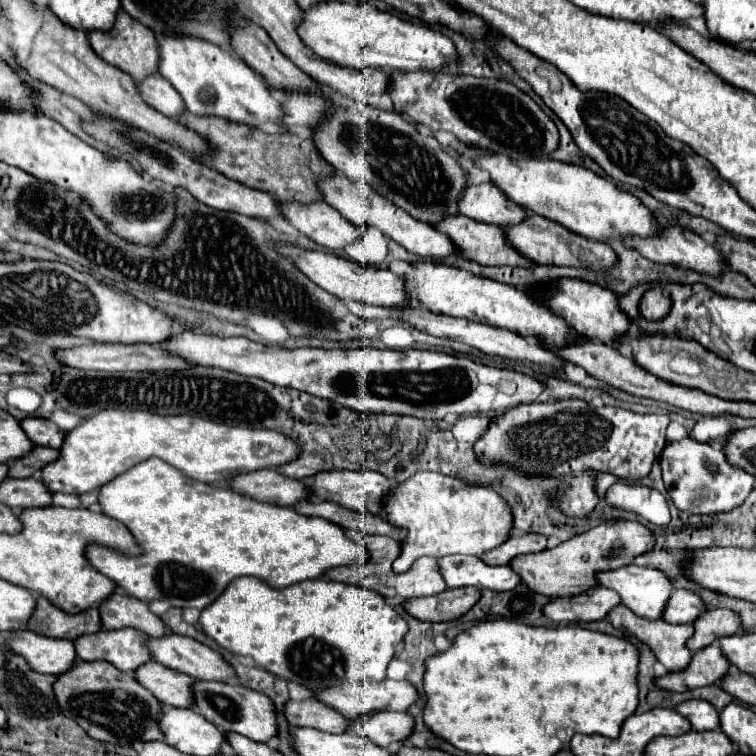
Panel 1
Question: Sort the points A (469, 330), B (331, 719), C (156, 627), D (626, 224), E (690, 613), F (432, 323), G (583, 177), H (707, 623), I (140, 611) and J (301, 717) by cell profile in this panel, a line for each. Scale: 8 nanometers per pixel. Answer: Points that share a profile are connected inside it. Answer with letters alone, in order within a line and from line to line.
A F
B J
C I
D G
E
H

